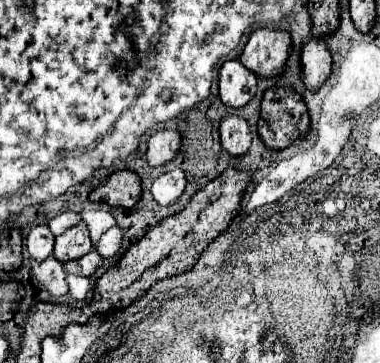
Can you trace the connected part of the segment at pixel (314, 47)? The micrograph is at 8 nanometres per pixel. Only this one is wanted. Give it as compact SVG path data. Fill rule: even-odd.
M312 37L302 45L302 81L308 89L318 89L330 75L332 57L324 37Z

